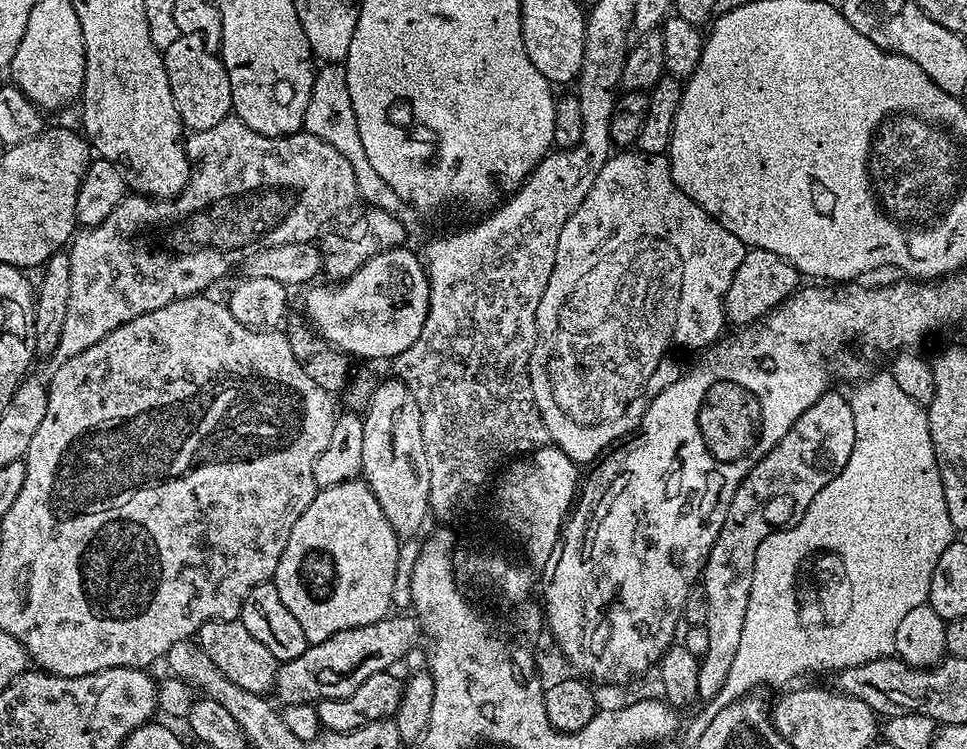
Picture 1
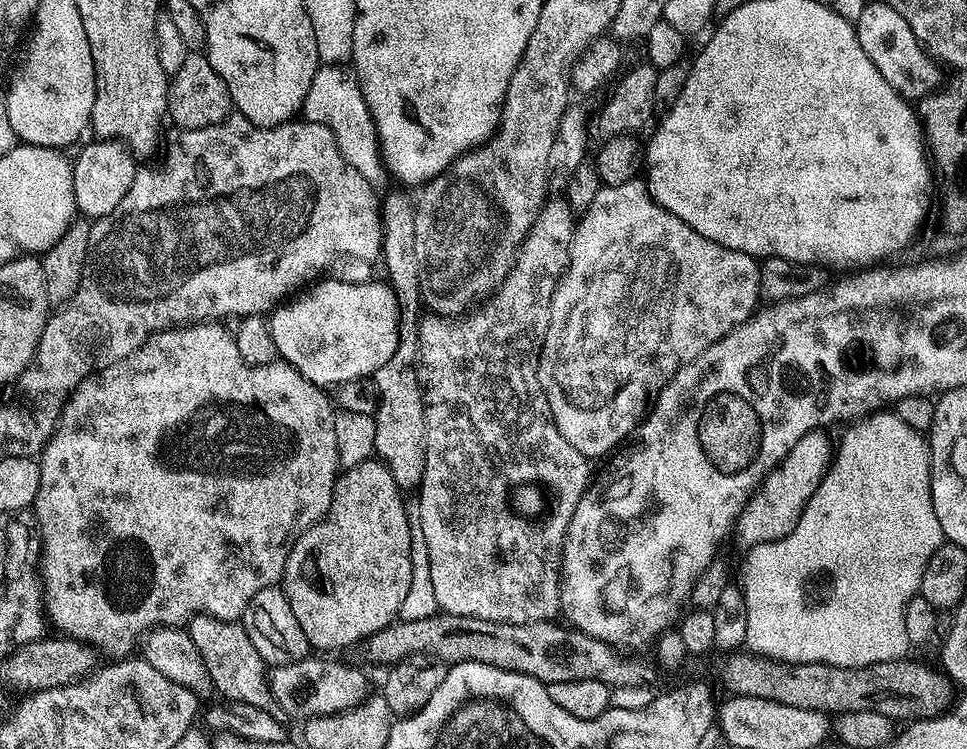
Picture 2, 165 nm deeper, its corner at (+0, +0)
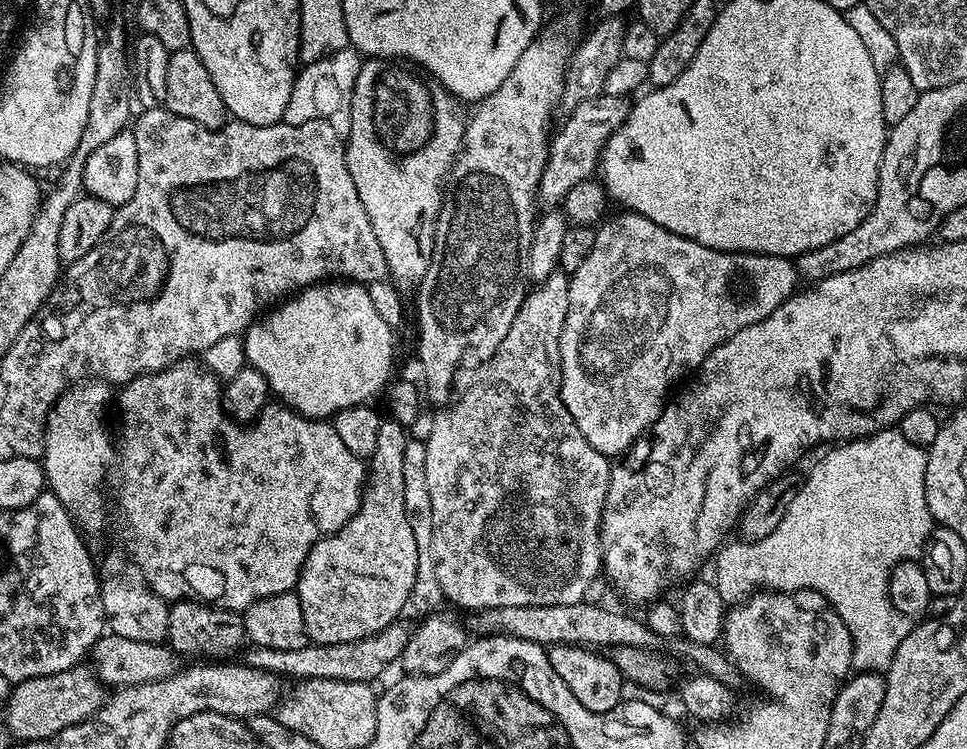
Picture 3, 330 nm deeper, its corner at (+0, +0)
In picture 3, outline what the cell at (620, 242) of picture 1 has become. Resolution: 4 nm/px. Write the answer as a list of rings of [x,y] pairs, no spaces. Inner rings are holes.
[[[624,210],[621,213],[621,216],[610,217],[611,215],[609,215],[596,228],[594,246],[590,250],[590,254],[586,254],[586,262],[582,262],[582,266],[578,266],[578,270],[571,273],[568,286],[570,306],[560,335],[560,393],[562,394],[562,402],[566,402],[566,410],[570,410],[570,418],[574,418],[578,430],[582,430],[582,438],[586,438],[586,442],[590,442],[590,446],[594,446],[594,450],[598,450],[602,455],[609,458],[616,458],[627,452],[637,440],[651,429],[664,410],[672,383],[679,376],[685,375],[684,377],[687,377],[689,373],[699,368],[700,364],[719,344],[726,342],[738,330],[742,330],[754,322],[762,322],[762,318],[774,314],[774,310],[778,310],[778,306],[782,306],[782,302],[791,298],[798,288],[796,265],[787,256],[764,256],[760,252],[723,252],[717,248],[702,246],[696,240],[674,234],[670,230],[658,226],[658,222],[650,222],[650,218],[637,212]]]

